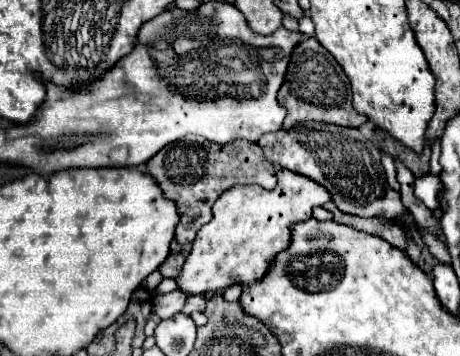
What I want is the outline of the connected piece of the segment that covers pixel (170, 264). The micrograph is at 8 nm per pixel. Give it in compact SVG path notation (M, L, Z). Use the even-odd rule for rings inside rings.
M170 255L162 265L160 265L160 273L164 275L164 277L178 277L180 275L180 269L182 269L182 265L184 265L184 257L180 257L180 255Z

